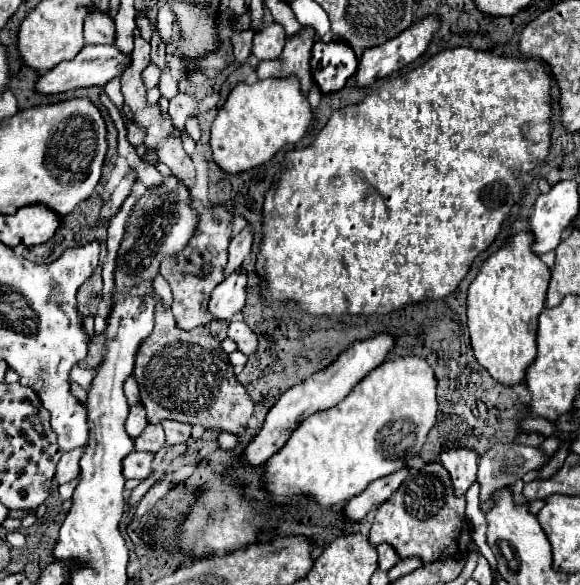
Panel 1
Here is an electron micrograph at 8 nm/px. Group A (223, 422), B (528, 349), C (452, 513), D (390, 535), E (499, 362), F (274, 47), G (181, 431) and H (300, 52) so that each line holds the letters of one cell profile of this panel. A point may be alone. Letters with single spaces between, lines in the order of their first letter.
A
B E
C D
F
G
H

